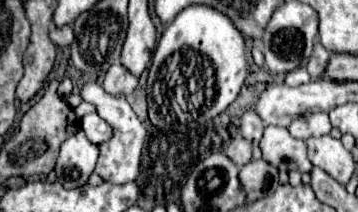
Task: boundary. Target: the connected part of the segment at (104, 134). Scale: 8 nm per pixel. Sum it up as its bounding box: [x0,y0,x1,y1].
[81,112,113,144]

